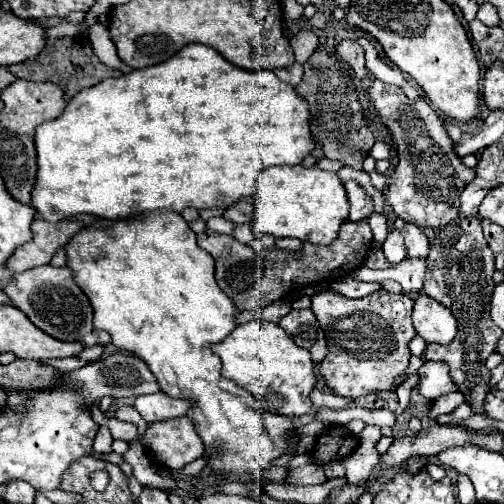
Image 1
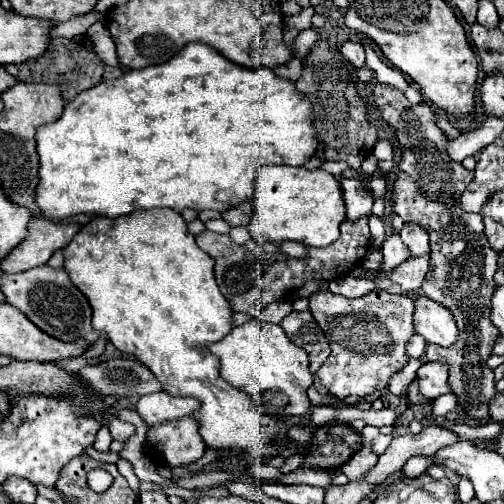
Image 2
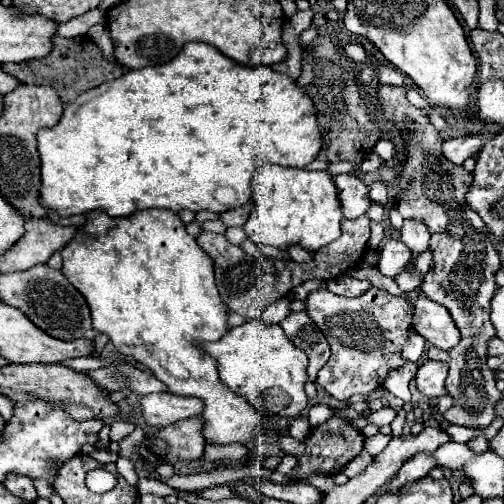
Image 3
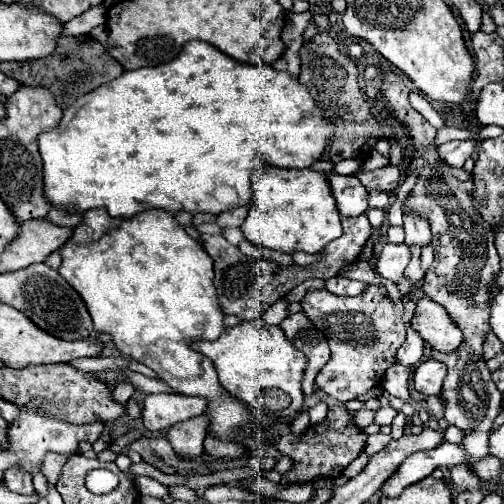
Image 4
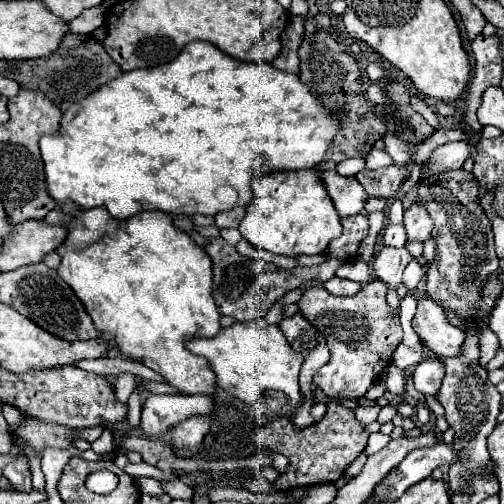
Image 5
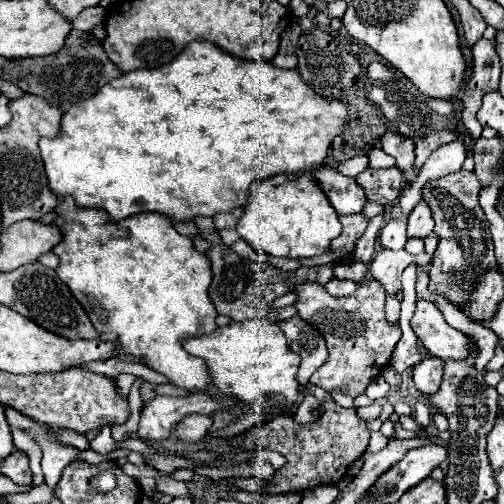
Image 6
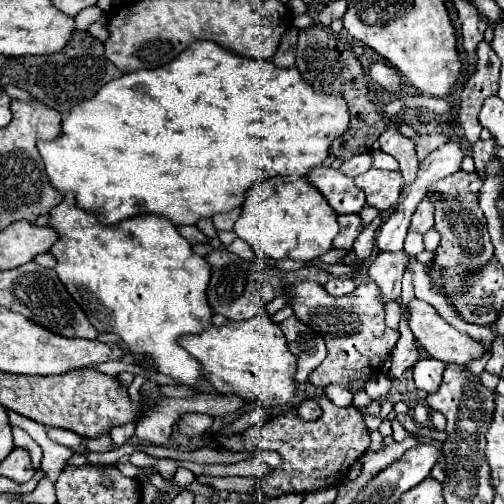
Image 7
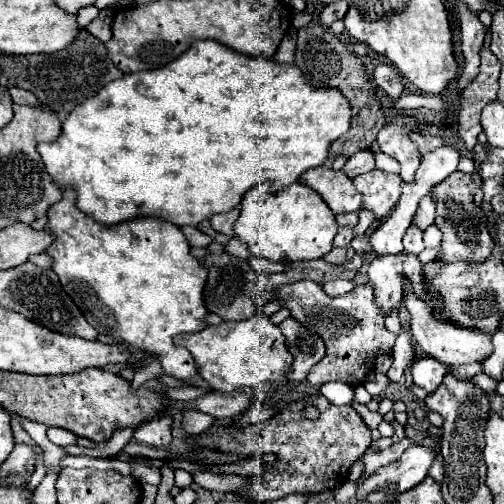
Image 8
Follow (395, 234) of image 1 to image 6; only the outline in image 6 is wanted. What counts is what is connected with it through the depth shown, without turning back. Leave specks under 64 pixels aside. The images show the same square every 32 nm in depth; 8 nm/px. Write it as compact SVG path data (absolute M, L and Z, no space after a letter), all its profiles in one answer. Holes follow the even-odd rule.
M382 248L372 264L370 264L370 274L374 280L382 282L386 292L396 294L400 290L400 280L402 280L402 272L408 264L416 263L420 266L427 266L431 262L431 257L425 252L419 255L410 255L404 248L402 250L390 250L390 248Z

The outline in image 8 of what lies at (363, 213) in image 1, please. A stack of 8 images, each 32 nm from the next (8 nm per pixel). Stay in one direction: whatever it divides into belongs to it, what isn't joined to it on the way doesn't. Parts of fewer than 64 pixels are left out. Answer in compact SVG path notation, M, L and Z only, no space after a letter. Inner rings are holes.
M318 166L306 172L302 180L312 186L324 202L328 202L334 214L358 212L362 208L362 194L354 188L352 178L348 178L342 170Z

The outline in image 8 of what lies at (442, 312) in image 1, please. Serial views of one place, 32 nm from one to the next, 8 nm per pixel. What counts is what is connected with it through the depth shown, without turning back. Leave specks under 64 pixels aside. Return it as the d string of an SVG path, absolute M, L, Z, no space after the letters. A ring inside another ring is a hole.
M408 294L404 300L404 306L410 312L410 332L414 336L414 342L430 356L436 358L448 366L460 366L460 364L470 364L476 360L486 360L492 354L492 342L486 334L472 334L466 330L460 330L456 326L452 326L450 322L440 320L434 310L424 302L418 300L414 294Z

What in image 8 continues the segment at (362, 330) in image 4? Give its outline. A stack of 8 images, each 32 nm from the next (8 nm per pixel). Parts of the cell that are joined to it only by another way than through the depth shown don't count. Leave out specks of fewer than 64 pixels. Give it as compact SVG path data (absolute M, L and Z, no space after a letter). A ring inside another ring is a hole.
M300 280L294 284L280 286L274 298L280 298L284 308L288 308L292 316L300 320L300 324L312 328L312 332L316 332L326 344L324 360L316 364L312 372L308 372L308 382L316 388L324 386L326 382L344 382L350 388L364 384L366 376L374 372L376 352L392 350L396 342L396 334L392 334L384 326L384 314L374 300L374 286L370 282L356 286L346 296L332 298L322 290L318 282Z

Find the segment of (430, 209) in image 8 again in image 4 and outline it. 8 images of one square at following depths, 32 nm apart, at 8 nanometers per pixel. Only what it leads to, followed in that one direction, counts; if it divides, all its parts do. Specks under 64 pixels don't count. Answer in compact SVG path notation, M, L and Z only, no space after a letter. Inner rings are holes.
M406 214L404 216L404 244L406 246L428 246L430 244L430 226L424 222L424 218Z

